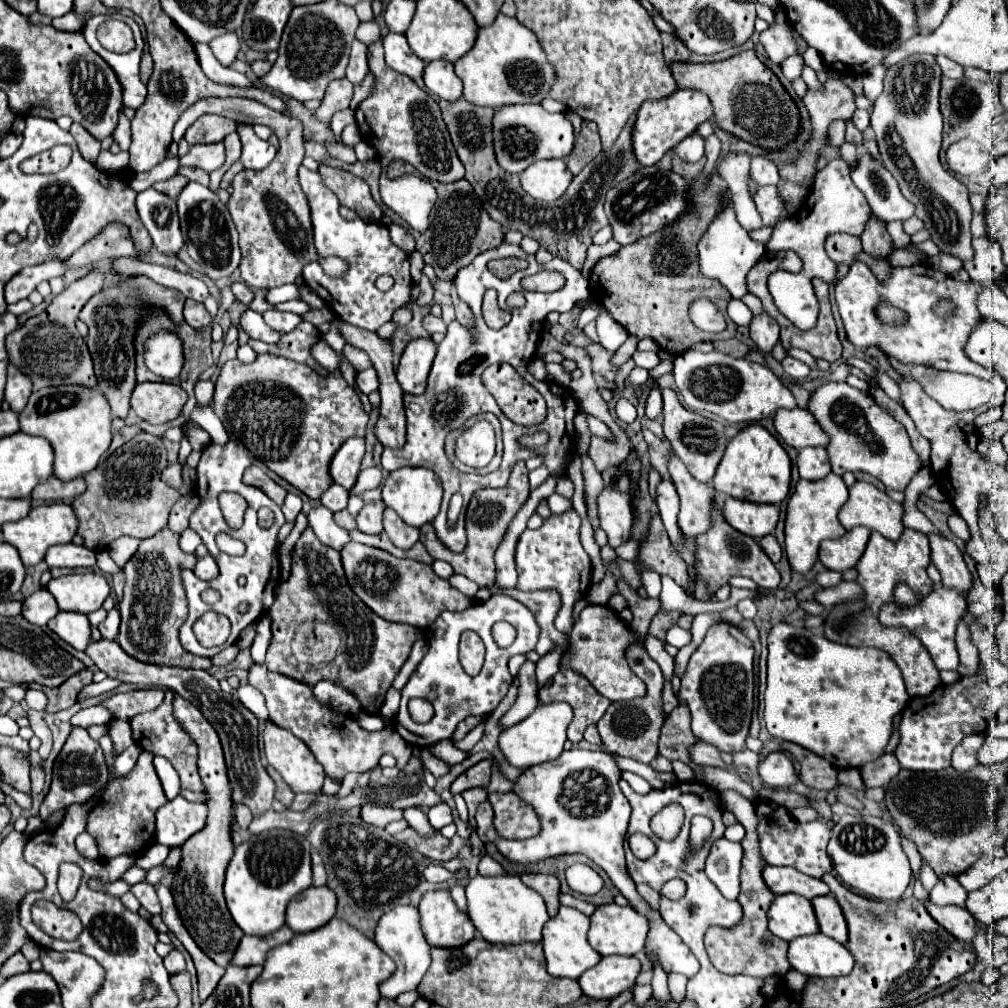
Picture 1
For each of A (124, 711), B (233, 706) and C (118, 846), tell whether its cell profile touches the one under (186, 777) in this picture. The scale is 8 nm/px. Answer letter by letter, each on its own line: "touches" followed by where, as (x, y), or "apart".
A: touches (150, 710)
B: touches (172, 690)
C: touches (149, 751)

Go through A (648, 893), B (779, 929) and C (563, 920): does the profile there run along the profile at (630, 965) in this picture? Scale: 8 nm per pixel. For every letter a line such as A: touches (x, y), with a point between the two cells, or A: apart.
A: apart
B: apart
C: touches (590, 968)

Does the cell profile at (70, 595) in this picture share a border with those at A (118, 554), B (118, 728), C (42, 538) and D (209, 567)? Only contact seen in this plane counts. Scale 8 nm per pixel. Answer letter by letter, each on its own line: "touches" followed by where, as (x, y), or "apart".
A: apart
B: apart
C: apart
D: apart

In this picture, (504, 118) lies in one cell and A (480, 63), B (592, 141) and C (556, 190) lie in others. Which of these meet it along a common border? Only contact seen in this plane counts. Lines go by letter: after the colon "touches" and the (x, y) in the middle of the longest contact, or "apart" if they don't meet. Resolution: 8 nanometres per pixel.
A: touches (518, 103)
B: touches (573, 146)
C: touches (542, 159)

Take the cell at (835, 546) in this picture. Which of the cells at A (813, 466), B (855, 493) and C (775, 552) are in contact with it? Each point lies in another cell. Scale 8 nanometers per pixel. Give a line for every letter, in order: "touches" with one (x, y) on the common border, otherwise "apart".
A: apart
B: touches (861, 526)
C: apart

